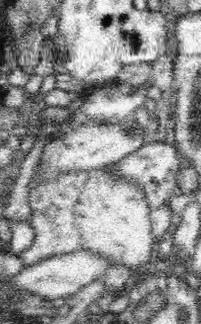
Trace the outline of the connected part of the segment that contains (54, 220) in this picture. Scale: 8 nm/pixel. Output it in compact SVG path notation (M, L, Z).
M81 168L59 172L47 183L30 182L28 202L30 224L34 229L33 245L17 254L25 263L37 263L54 255L78 249L101 252L115 265L129 266L133 271L149 263L154 243L151 225L151 206L147 192L129 176L111 174L105 168Z

